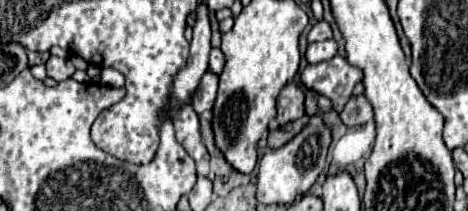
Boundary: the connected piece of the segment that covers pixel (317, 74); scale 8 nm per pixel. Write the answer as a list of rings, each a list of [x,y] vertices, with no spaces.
[[[333,56],[331,60],[309,64],[301,72],[301,82],[305,88],[311,88],[319,92],[321,96],[327,96],[333,102],[333,110],[341,112],[347,100],[353,94],[353,88],[357,82],[363,80],[363,72],[355,66],[351,66],[343,56]]]

